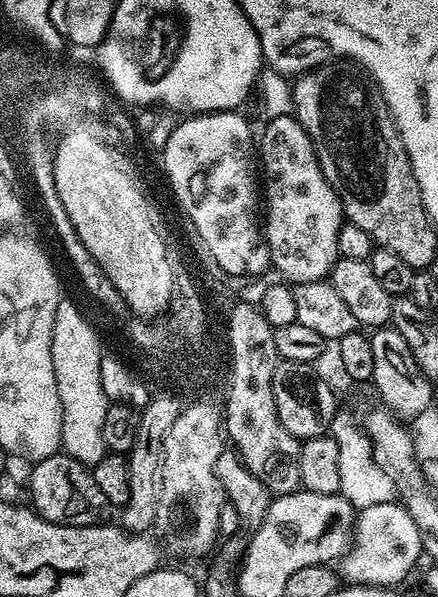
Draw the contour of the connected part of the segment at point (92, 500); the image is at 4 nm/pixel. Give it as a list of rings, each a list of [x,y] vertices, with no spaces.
[[[57,452],[54,456],[35,463],[31,470],[32,475],[26,478],[26,494],[31,509],[47,522],[63,526],[98,526],[105,521],[104,513],[109,513],[110,507],[89,467],[83,466],[69,454]]]

